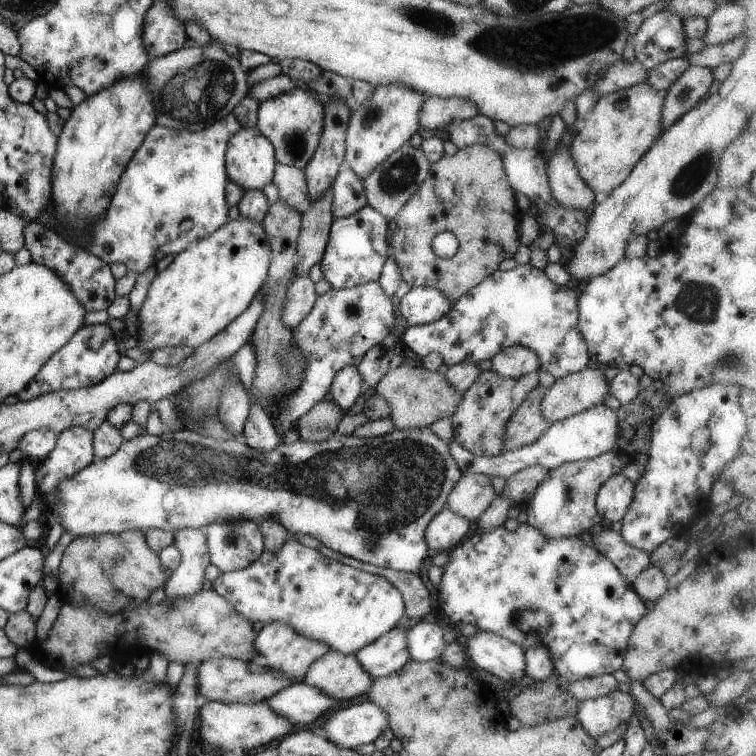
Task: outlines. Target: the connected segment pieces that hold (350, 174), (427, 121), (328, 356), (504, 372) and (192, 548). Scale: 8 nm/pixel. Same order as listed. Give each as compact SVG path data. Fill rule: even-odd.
M343 166L339 169L331 188L334 194L332 208L335 218L352 216L367 205L362 179L350 168Z
M427 97L420 110L420 127L436 130L452 122L462 122L480 115L474 102L462 98Z
M378 281L342 290L331 288L325 294L317 296L308 316L292 329L294 344L300 348L308 364L300 388L278 398L280 410L276 418L272 416L271 419L279 437L292 433L295 422L329 394L333 380L342 368L348 365L358 366L374 345L380 344L393 332L396 315L390 296Z
M514 345L498 352L487 366L506 378L520 378L529 372L540 371L540 358L525 346Z
M183 528L174 533L174 545L181 552L180 566L173 570L164 585L164 594L172 602L181 596L197 593L204 586L204 574L211 564L211 556L206 544L206 534L203 529Z

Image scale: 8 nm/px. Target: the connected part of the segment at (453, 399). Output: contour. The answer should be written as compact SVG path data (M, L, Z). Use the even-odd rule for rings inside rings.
M399 365L392 368L376 384L373 392L386 398L390 404L393 424L396 429L429 427L439 418L452 417L458 410L464 394L458 392L445 375L439 371Z

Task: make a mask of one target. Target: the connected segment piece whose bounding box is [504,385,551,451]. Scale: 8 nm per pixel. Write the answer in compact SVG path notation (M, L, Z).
M536 386L528 398L520 404L506 422L506 434L504 434L504 451L518 449L536 442L551 423L542 414L542 399L548 392L544 386Z

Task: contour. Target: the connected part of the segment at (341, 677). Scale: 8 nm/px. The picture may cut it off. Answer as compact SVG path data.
M332 650L312 662L302 682L342 702L366 694L374 678L360 666L356 653L344 655Z

